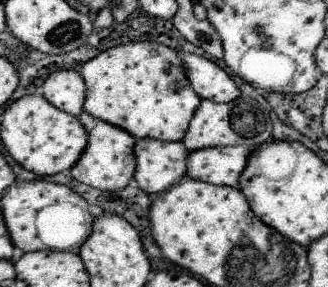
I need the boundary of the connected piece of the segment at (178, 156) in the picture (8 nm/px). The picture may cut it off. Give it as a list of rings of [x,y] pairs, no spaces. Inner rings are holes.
[[[140,138],[134,142],[136,165],[132,179],[149,196],[161,194],[187,173],[189,151],[182,142]]]

